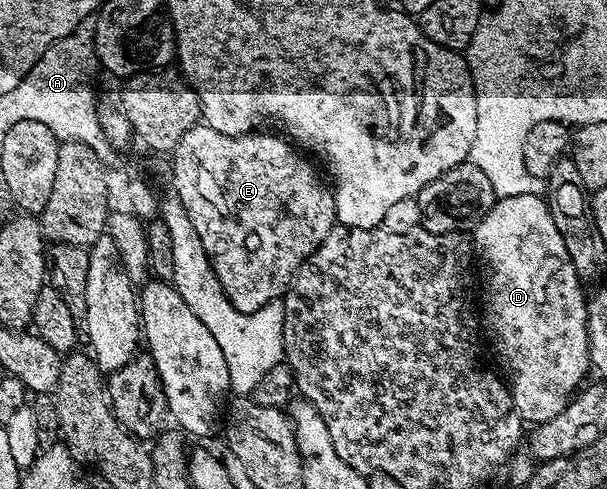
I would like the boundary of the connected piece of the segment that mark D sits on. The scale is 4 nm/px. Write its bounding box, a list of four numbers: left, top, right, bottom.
[473,192,591,424]

